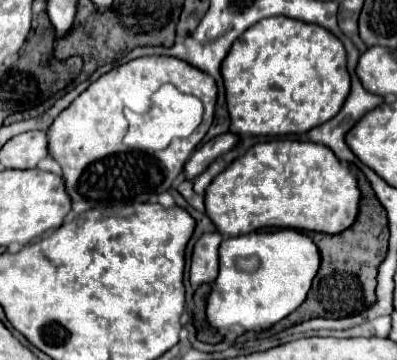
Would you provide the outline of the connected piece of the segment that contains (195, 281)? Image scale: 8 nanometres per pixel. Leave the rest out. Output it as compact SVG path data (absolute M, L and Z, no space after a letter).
M205 233L195 249L193 249L193 259L191 259L191 285L199 287L201 283L213 283L219 273L219 259L217 259L217 249L223 237L219 233Z

